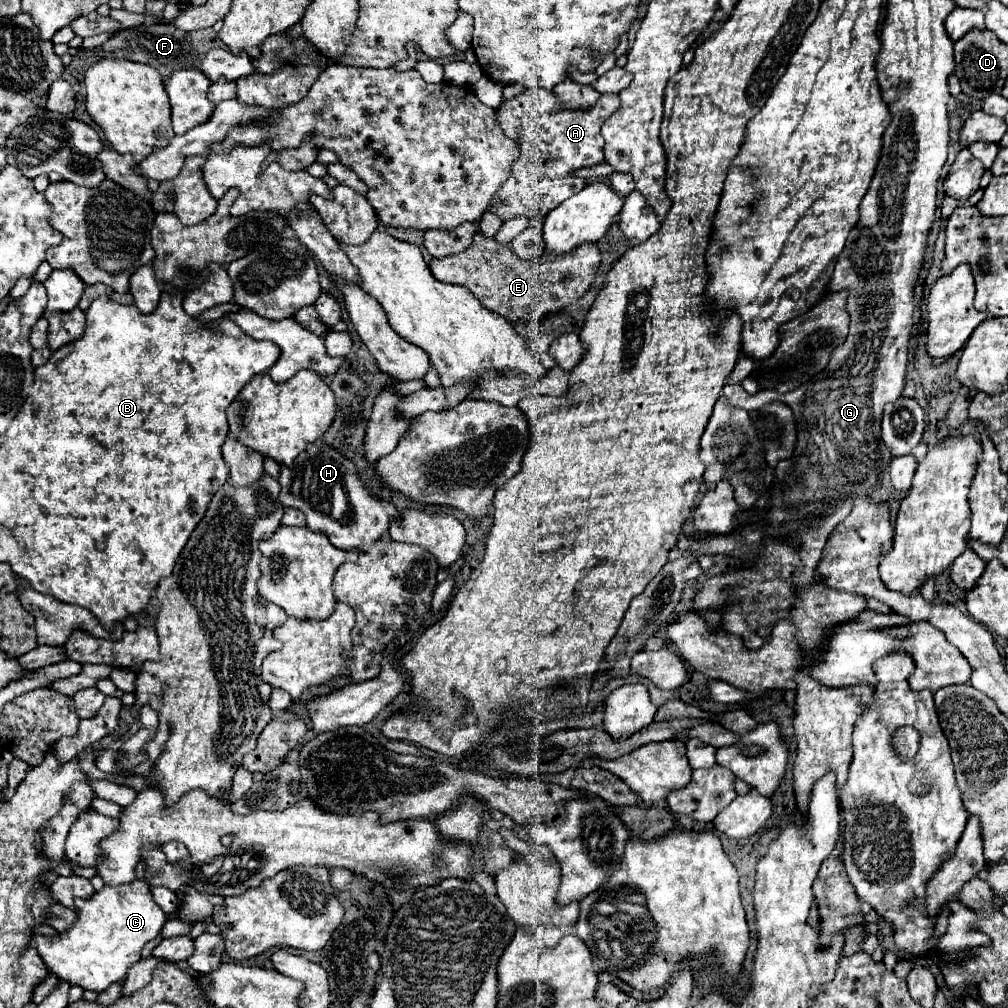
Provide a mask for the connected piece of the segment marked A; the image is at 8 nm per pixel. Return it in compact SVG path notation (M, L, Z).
M524 90L516 98L504 100L502 106L498 108L498 122L506 136L520 142L520 158L514 162L510 178L496 192L490 210L496 212L502 220L510 220L516 214L526 214L528 218L536 218L536 216L546 216L566 198L580 192L586 181L580 177L572 177L572 170L604 162L604 138L600 134L600 126L612 116L612 112L618 110L618 106L620 106L618 94L602 94L598 102L588 110L566 110L558 106L558 98L553 91L548 90Z

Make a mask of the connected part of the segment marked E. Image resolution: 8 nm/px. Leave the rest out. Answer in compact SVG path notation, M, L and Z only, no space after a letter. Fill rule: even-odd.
M476 232L470 248L460 254L432 260L430 270L440 282L470 288L488 310L506 316L508 322L518 324L526 320L536 328L544 314L576 302L590 288L598 264L600 252L596 244L580 244L580 248L576 248L576 252L568 252L568 256L552 256L552 252L546 252L532 264L518 258L508 244L500 244L496 238Z

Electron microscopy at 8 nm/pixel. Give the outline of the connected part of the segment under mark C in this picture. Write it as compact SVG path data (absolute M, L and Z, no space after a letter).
M146 864L136 866L136 876L128 884L104 886L88 900L76 900L78 920L58 938L38 936L36 948L44 964L58 978L78 984L84 990L106 990L112 982L126 978L132 964L140 960L140 952L146 942L156 938L166 924L166 914L154 902L150 884L144 880Z

